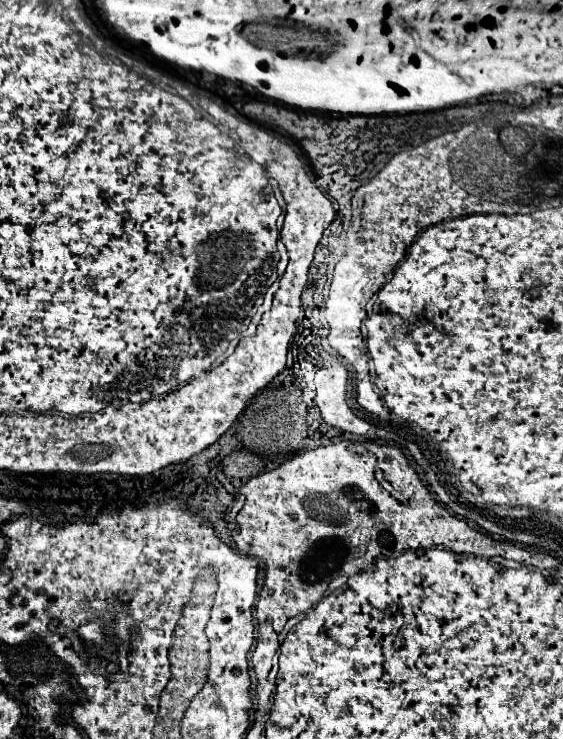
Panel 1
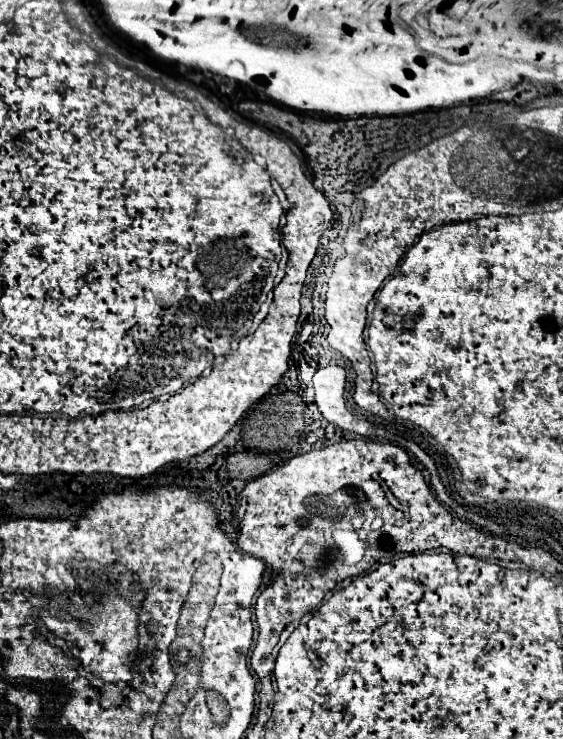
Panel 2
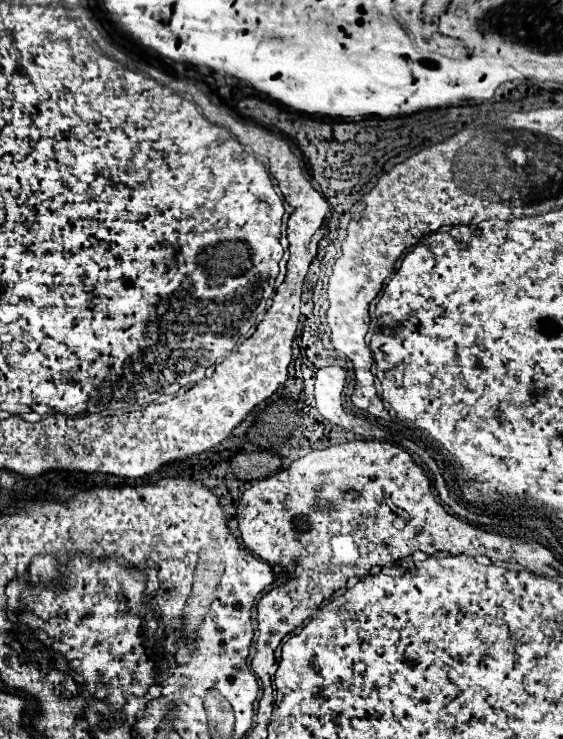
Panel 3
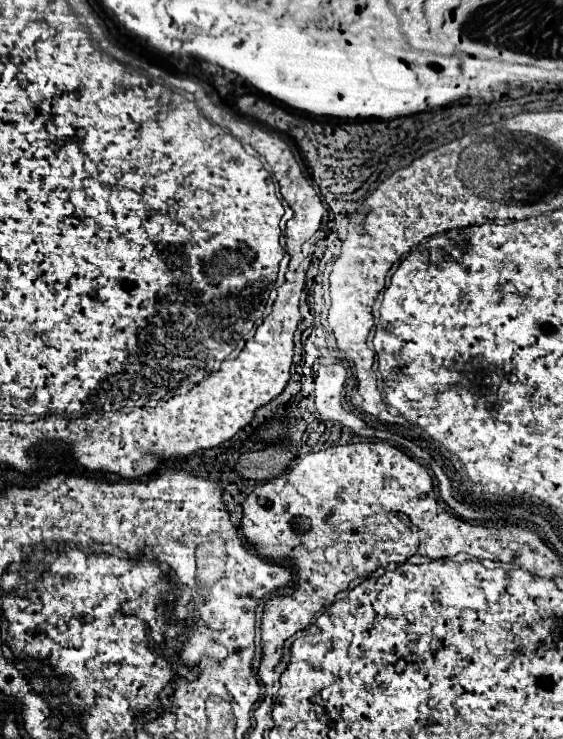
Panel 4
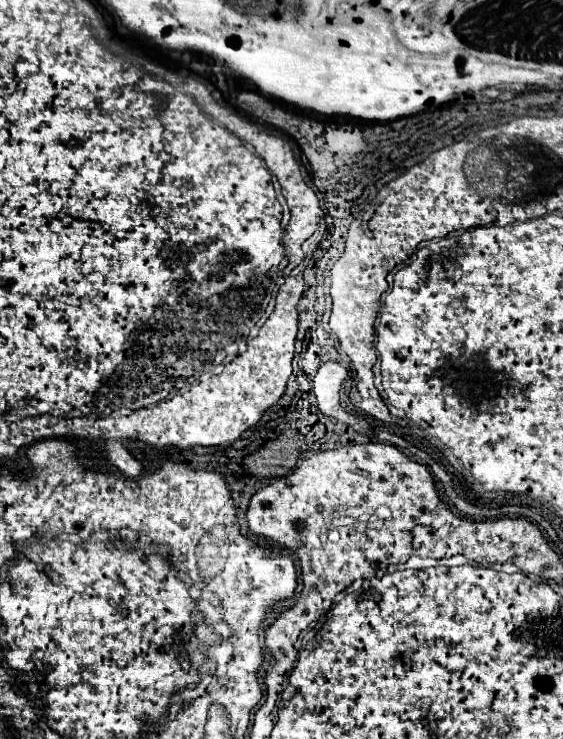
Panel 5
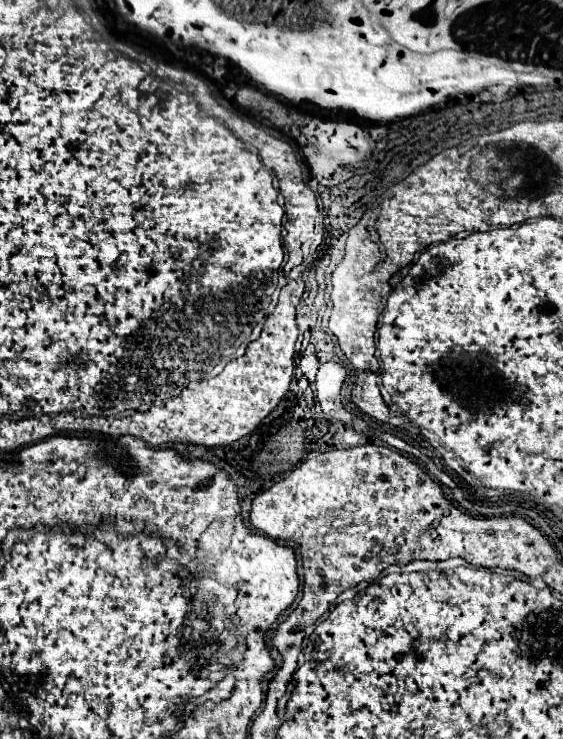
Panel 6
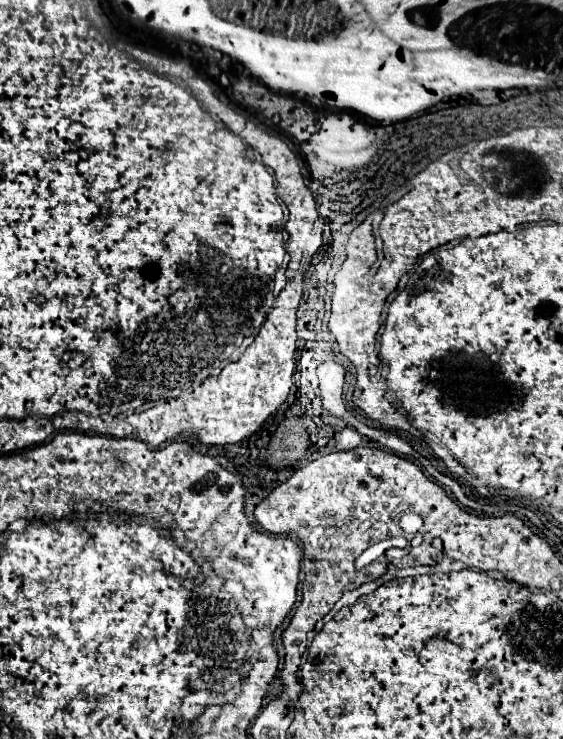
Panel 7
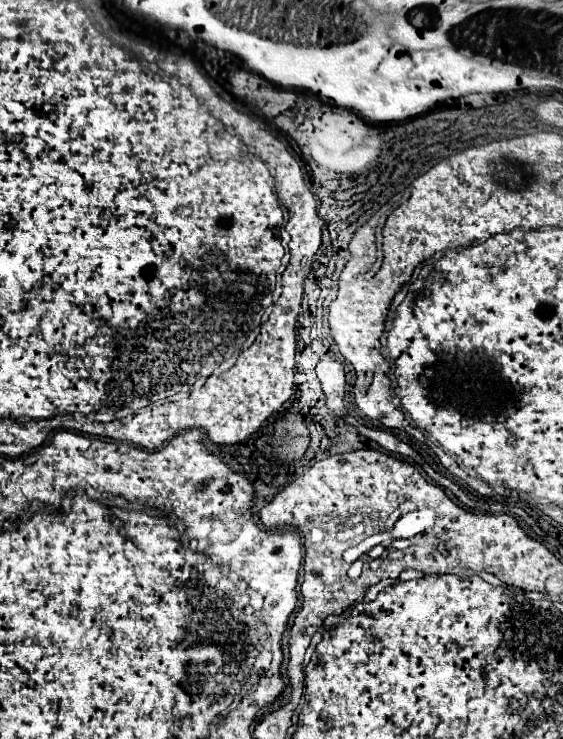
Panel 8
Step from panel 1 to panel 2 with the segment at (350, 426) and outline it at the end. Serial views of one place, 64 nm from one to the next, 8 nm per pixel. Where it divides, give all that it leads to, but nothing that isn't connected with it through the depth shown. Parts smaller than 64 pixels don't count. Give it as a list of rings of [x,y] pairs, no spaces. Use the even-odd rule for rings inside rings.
[[[340,366],[320,368],[314,374],[314,388],[316,388],[316,406],[318,406],[318,410],[322,412],[322,416],[330,424],[340,426],[342,430],[356,432],[356,434],[366,436],[366,438],[376,436],[376,428],[370,422],[360,420],[360,418],[352,416],[346,410],[344,384],[346,384],[346,372]]]

